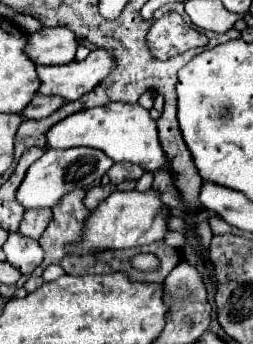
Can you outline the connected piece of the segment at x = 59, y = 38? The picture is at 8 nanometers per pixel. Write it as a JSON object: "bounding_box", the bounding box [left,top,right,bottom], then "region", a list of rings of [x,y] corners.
{"bounding_box":[25,27,77,65],"region":[[[43,27],[29,35],[25,51],[37,65],[63,65],[75,59],[77,39],[67,27]]]}

